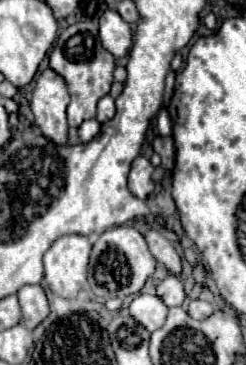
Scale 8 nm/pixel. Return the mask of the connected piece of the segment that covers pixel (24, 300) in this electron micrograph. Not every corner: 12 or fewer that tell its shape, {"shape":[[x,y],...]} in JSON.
{"shape":[[42,286],[18,292],[22,324],[34,330],[48,318],[48,298]]}

